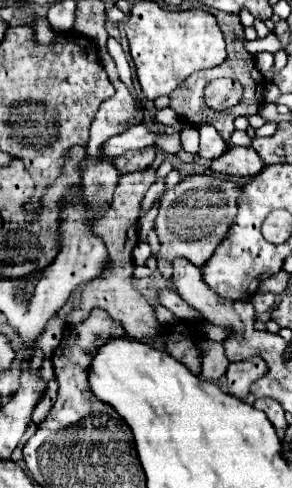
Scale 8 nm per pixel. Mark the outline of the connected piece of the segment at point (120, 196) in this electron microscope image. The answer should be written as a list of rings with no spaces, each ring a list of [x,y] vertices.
[[[154,167],[120,175],[116,191],[114,191],[112,205],[108,207],[108,213],[104,217],[96,219],[96,225],[94,225],[96,235],[100,235],[102,241],[106,243],[108,255],[112,259],[112,267],[102,277],[98,277],[100,279],[98,283],[88,283],[86,285],[84,293],[82,293],[80,307],[72,315],[68,315],[66,323],[78,323],[82,317],[86,319],[88,313],[94,307],[100,307],[114,321],[118,321],[130,337],[134,337],[134,339],[154,339],[154,337],[158,337],[158,333],[162,329],[162,323],[156,319],[154,309],[140,297],[140,293],[130,283],[132,271],[134,271],[132,249],[138,245],[138,233],[130,233],[130,231],[136,231],[136,221],[138,221],[138,213],[140,213],[140,205],[142,205],[144,193],[148,191],[148,187],[154,181],[156,181],[156,169]]]

